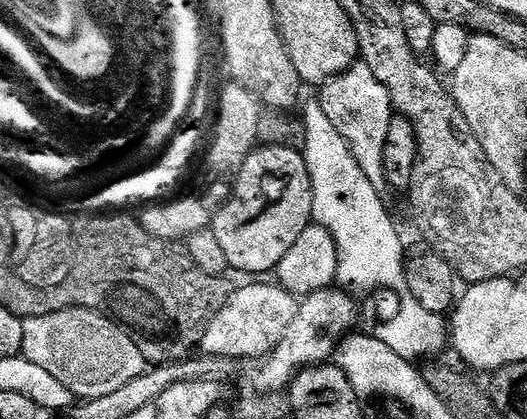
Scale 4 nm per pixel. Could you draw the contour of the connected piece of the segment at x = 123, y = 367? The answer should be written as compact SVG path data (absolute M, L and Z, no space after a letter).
M70 308L45 317L29 317L24 321L24 348L22 355L29 363L38 363L40 369L50 371L54 375L56 385L65 385L80 399L91 399L110 395L110 391L118 391L130 379L138 379L145 368L144 353L139 349L137 338L125 329L119 321L96 312L95 309Z

